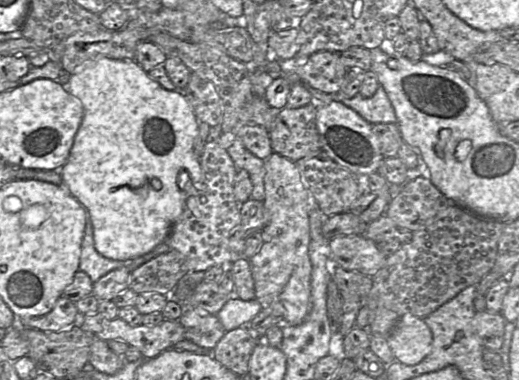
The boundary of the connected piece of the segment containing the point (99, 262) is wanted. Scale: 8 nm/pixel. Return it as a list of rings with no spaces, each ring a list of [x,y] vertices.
[[[85,206],[82,207],[85,210],[85,231],[81,244],[79,270],[88,274],[94,283],[111,270],[121,267],[130,268],[130,263],[126,263],[126,260],[112,260],[97,252],[94,246],[93,227],[90,214]]]

